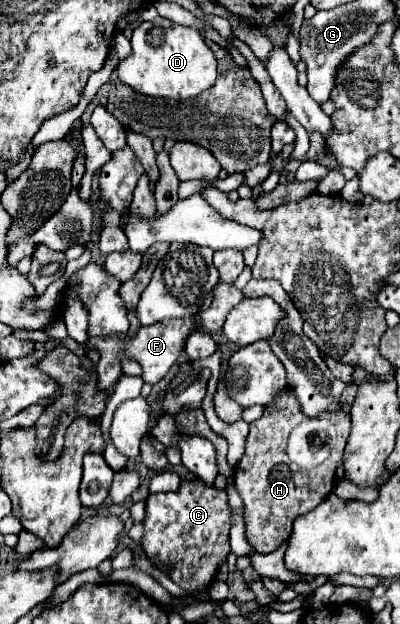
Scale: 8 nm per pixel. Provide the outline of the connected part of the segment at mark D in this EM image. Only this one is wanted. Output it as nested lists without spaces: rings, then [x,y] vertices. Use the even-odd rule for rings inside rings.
[[[157,16],[151,22],[141,22],[131,36],[133,52],[119,62],[119,80],[145,96],[187,100],[211,88],[217,78],[217,62],[203,36],[191,28]]]

